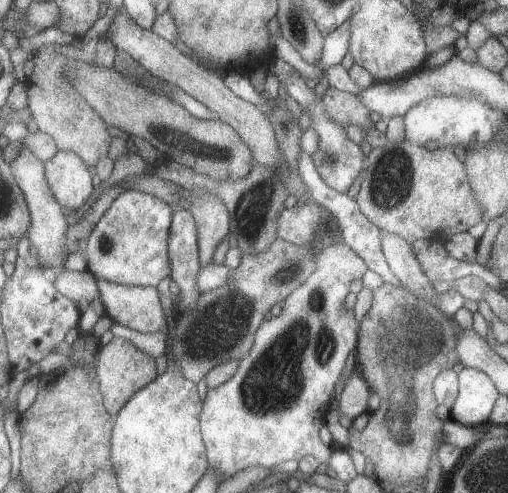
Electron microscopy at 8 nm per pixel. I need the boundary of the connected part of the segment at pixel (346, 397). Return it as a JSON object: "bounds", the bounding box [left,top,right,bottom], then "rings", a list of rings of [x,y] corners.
{"bounds":[341,374,372,420],"rings":[[[354,374],[346,384],[341,401],[341,412],[352,420],[359,419],[363,414],[371,411],[372,394],[372,387],[365,376]]]}

